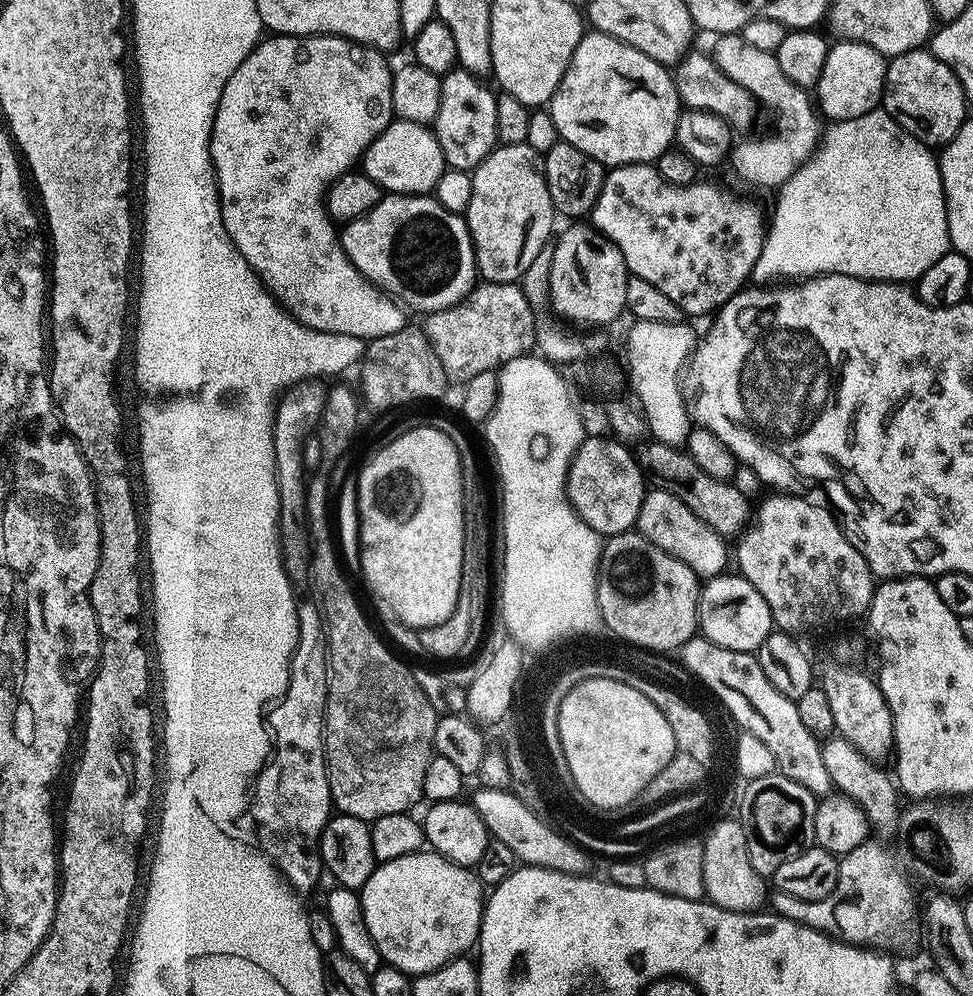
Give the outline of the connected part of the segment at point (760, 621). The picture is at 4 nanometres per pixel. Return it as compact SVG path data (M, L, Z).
M728 575L713 576L701 587L699 635L726 650L755 653L774 630L770 606L766 606L766 598L762 598L762 594L750 586L745 576Z

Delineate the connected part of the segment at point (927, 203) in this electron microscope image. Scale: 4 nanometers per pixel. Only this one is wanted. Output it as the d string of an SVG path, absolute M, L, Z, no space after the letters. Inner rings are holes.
M883 107L862 114L862 118L835 121L831 127L829 132L827 129L816 151L808 157L806 163L785 184L780 185L778 189L780 197L776 200L776 209L772 212L772 220L770 216L764 245L758 254L758 262L754 262L752 267L751 283L756 286L764 286L769 283L767 280L774 280L770 282L779 281L776 280L779 276L811 278L830 272L843 276L853 276L859 280L877 282L915 282L919 280L922 274L926 274L926 270L930 270L930 266L934 266L934 262L938 262L938 258L942 258L950 250L944 187L940 177L940 161L937 153L929 145L924 144L918 138L914 138L914 134L902 130L902 126L898 126L898 122L894 122L894 118L890 118L890 114L884 111Z

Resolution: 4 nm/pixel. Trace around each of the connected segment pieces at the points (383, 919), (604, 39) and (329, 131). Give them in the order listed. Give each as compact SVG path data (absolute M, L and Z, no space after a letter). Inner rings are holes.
M421 850L408 854L406 858L377 863L358 895L366 918L366 930L370 930L370 938L374 938L381 961L387 967L397 968L415 978L463 957L467 953L464 951L479 941L480 920L484 917L486 903L485 895L481 895L480 891L480 881L467 867L451 864L445 856L431 850Z
M588 30L578 42L570 66L551 98L550 111L563 143L578 146L578 150L613 169L622 164L652 164L669 151L676 139L682 105L673 73L665 65L605 32Z
M269 35L260 41L258 50L254 50L248 59L249 65L256 68L252 78L241 77L240 102L244 106L244 120L240 120L240 188L224 188L220 194L220 209L222 222L228 220L226 234L230 234L232 244L246 258L248 265L253 268L256 275L266 285L267 291L275 296L297 320L303 322L308 328L333 332L334 334L350 334L354 338L371 342L382 338L386 334L394 334L406 327L404 320L405 309L387 292L376 287L371 280L366 279L350 262L344 253L344 248L338 239L338 228L326 207L326 193L329 184L337 180L343 172L349 171L352 164L361 159L367 150L386 130L386 126L394 119L392 110L392 74L393 69L388 68L384 61L383 51L370 48L366 44L357 44L355 40L347 40L344 36L282 36Z

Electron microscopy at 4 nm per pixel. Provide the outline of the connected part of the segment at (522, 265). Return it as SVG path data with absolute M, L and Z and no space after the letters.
M500 144L470 173L472 193L466 213L468 232L472 235L472 249L476 251L476 271L489 284L517 283L526 274L530 262L534 262L553 239L552 223L558 220L558 213L546 186L541 160L541 153L528 144Z

